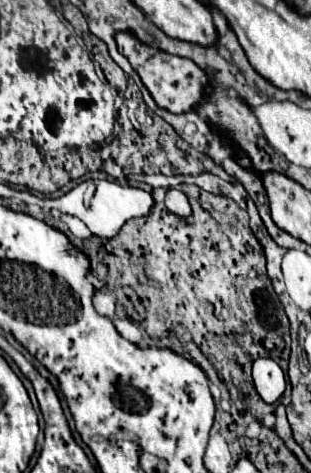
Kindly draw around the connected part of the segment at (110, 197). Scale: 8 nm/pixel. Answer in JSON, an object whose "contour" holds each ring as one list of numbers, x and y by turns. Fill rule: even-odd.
{"contour":[[85,180,79,186,75,186,71,192,61,196,59,200,37,198,31,194,31,204,39,204,41,208,55,208,55,210,61,210,63,214,73,214,73,216,81,218,95,236,113,238,113,236,117,236,117,232,121,230,121,226,127,220,149,216,155,206,155,200,147,190,141,190,141,188,121,186,121,184,109,182,109,180]]}

